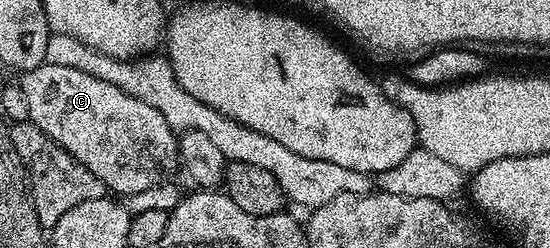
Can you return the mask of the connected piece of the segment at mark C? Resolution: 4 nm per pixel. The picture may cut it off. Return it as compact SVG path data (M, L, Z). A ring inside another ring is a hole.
M43 63L38 68L24 69L20 76L19 87L27 102L29 120L37 124L47 138L101 179L110 193L126 198L143 190L151 190L170 175L168 172L173 167L178 167L178 133L167 126L167 118L163 118L155 106L147 106L147 102L119 90L119 86L111 86L111 82L103 82L103 78L83 74L83 70L75 70L71 66Z

